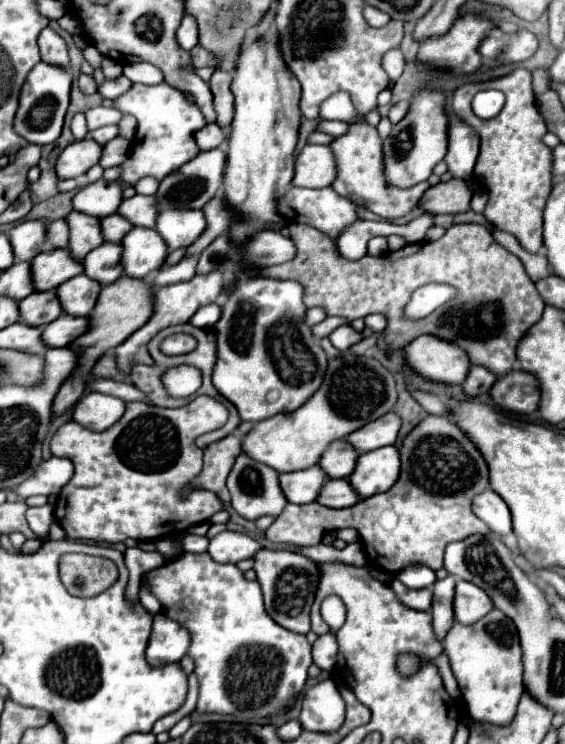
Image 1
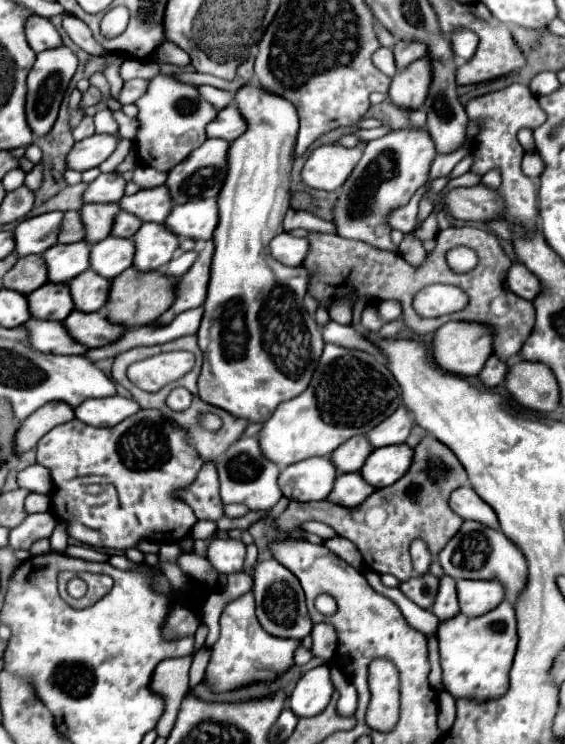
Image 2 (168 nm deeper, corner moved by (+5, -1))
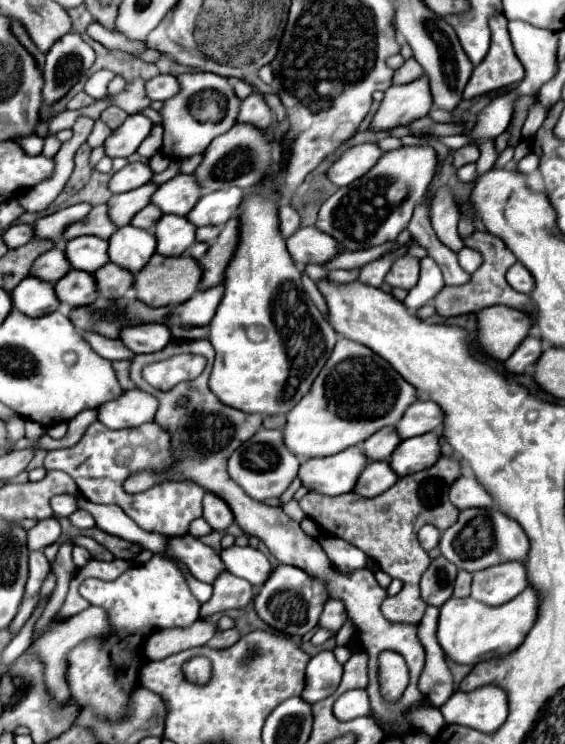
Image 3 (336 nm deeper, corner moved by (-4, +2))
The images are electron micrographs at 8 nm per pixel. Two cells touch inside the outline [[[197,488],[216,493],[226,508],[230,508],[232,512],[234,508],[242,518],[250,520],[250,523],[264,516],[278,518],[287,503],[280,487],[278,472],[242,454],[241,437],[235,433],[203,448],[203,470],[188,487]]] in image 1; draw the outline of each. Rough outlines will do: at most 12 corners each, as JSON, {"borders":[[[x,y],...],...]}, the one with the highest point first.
{"borders":[[[241,437],[203,448],[203,470],[188,489],[216,493],[226,508],[226,487]],[[237,455],[226,481],[250,523],[278,518],[287,503],[278,472]]]}

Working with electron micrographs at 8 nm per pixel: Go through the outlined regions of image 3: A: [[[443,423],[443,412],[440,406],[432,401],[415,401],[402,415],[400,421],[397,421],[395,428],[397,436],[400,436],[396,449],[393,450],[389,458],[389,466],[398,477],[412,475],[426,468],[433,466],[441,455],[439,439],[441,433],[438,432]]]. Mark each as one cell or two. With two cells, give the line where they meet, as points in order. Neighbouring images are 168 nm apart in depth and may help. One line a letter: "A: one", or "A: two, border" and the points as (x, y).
A: two, border (437, 431), (432, 430), (426, 434), (414, 435), (401, 440)

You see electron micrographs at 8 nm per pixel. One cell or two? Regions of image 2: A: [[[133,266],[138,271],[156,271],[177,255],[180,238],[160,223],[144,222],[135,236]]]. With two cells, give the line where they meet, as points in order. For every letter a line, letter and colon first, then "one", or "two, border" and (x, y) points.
A: one

